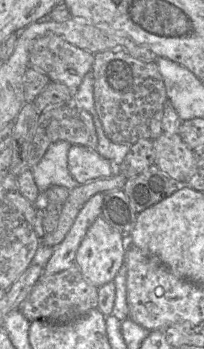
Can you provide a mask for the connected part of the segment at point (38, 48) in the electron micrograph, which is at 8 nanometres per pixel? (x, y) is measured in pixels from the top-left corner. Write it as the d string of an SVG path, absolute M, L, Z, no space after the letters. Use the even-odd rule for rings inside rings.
M55 34L36 38L29 51L29 66L43 72L50 81L66 85L72 97L85 74L92 71L93 62L94 54Z

